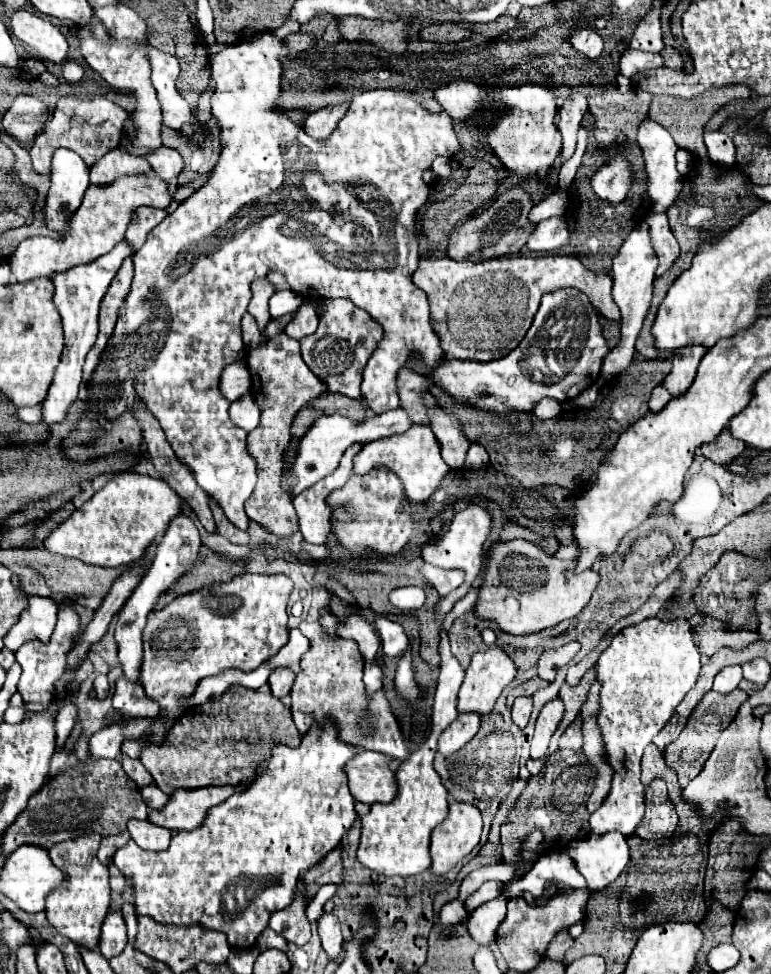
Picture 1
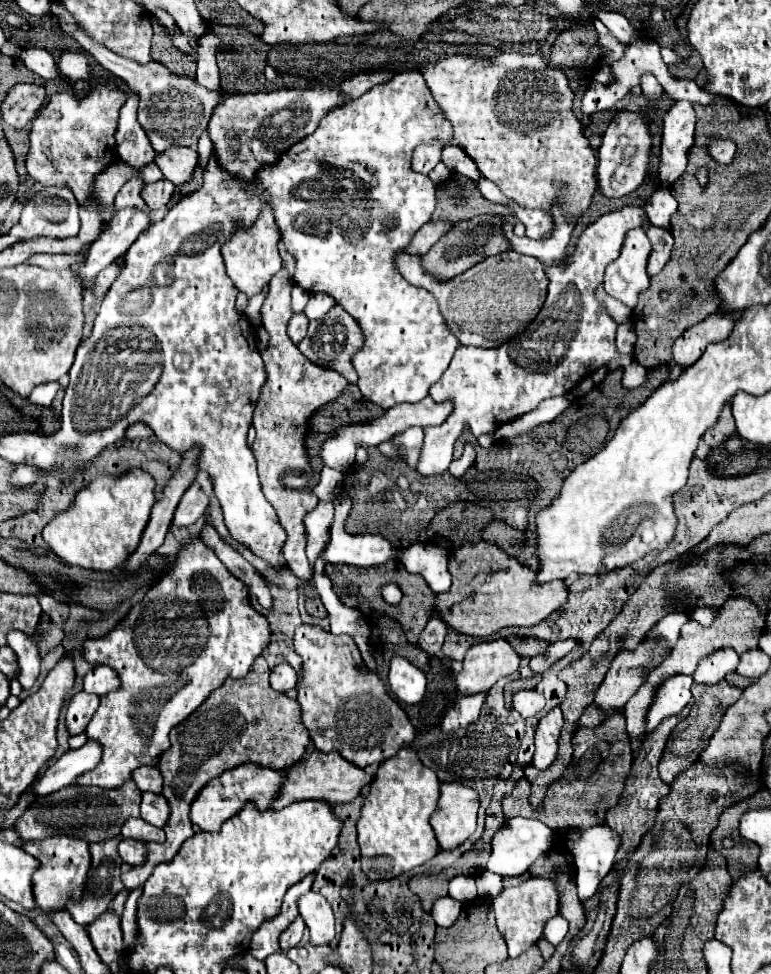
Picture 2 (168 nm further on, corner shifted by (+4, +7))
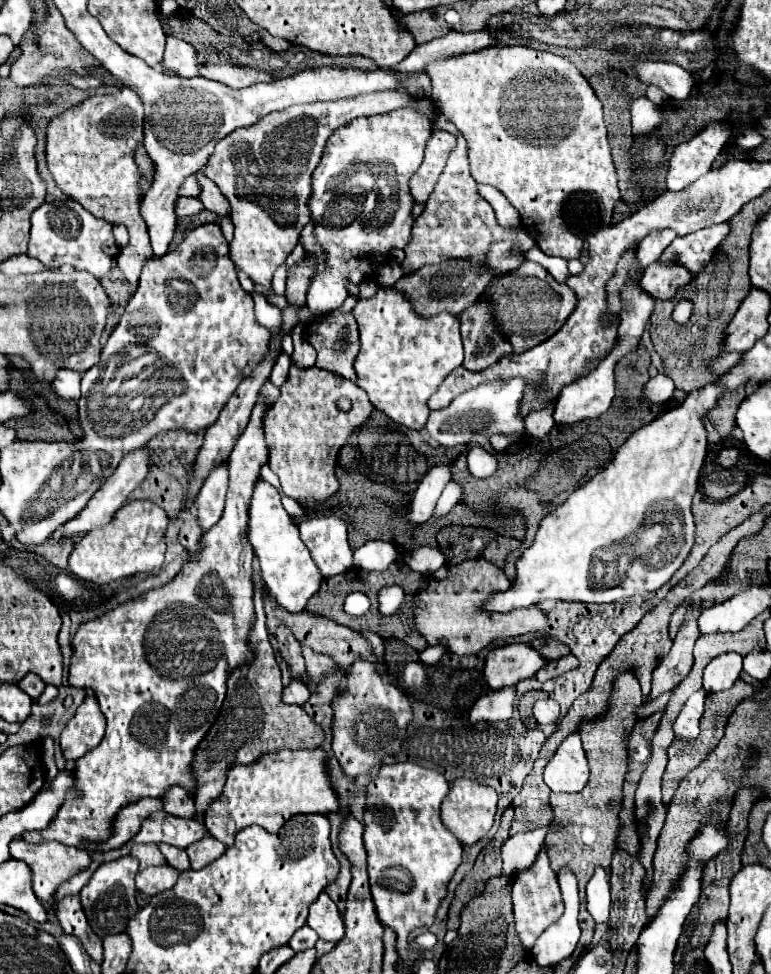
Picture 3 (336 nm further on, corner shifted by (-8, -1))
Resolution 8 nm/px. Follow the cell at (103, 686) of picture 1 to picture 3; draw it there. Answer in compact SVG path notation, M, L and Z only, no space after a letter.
M86 696L78 706L72 720L60 734L60 746L64 760L78 760L88 750L96 748L104 736L106 720L98 708L98 700L94 696Z

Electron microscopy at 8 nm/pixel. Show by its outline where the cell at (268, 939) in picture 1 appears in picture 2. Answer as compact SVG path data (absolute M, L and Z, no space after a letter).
M298 916L298 918L286 928L286 932L282 932L282 936L280 936L280 948L282 948L282 952L288 952L290 948L298 946L298 942L300 942L302 932L304 932L305 928L306 924L304 920Z

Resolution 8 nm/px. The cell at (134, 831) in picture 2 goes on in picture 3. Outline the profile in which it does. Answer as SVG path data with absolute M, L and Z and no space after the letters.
M160 844L160 852L164 854L166 858L166 864L180 870L180 872L186 872L190 870L190 862L188 862L188 854L180 848L174 848L170 844Z

